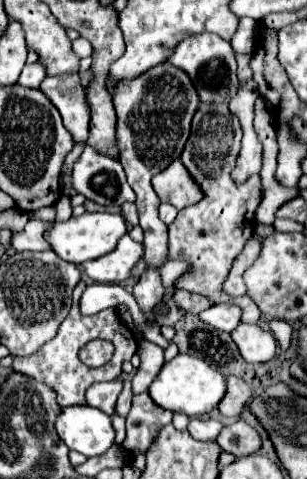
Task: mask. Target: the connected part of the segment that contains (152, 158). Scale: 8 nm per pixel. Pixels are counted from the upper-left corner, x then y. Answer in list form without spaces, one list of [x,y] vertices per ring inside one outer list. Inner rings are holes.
[[[170,63],[158,65],[150,69],[150,73],[144,73],[134,81],[122,81],[122,85],[118,85],[118,93],[114,93],[114,89],[110,91],[114,99],[114,109],[118,113],[120,163],[126,171],[130,187],[136,193],[140,227],[144,229],[146,271],[134,285],[134,297],[148,321],[153,323],[152,309],[162,301],[166,293],[158,269],[168,261],[168,227],[158,219],[160,199],[154,193],[150,179],[154,177],[154,173],[164,171],[174,159],[180,157],[190,135],[190,121],[198,107],[198,95],[194,93],[194,85],[186,77],[186,73],[182,73],[182,69],[174,69],[174,65]]]

